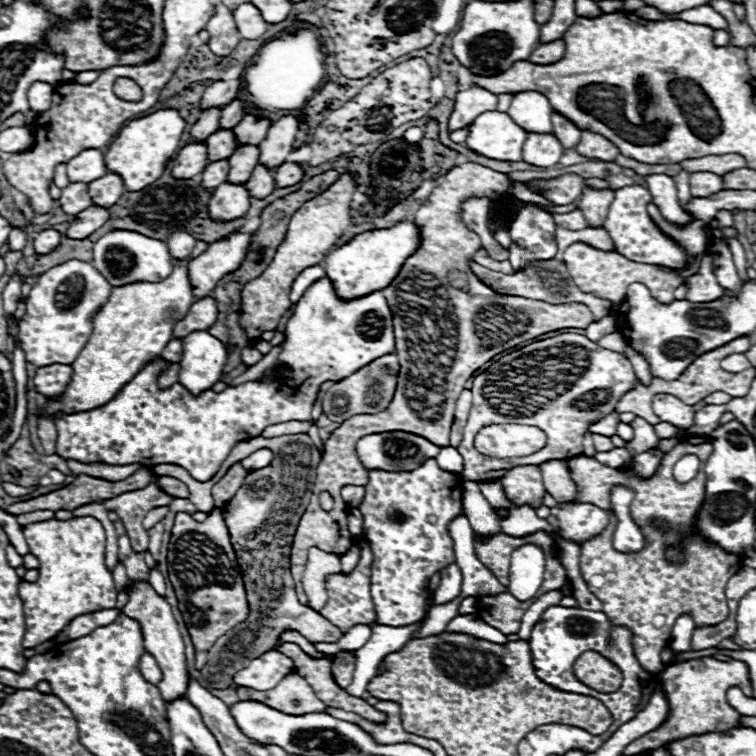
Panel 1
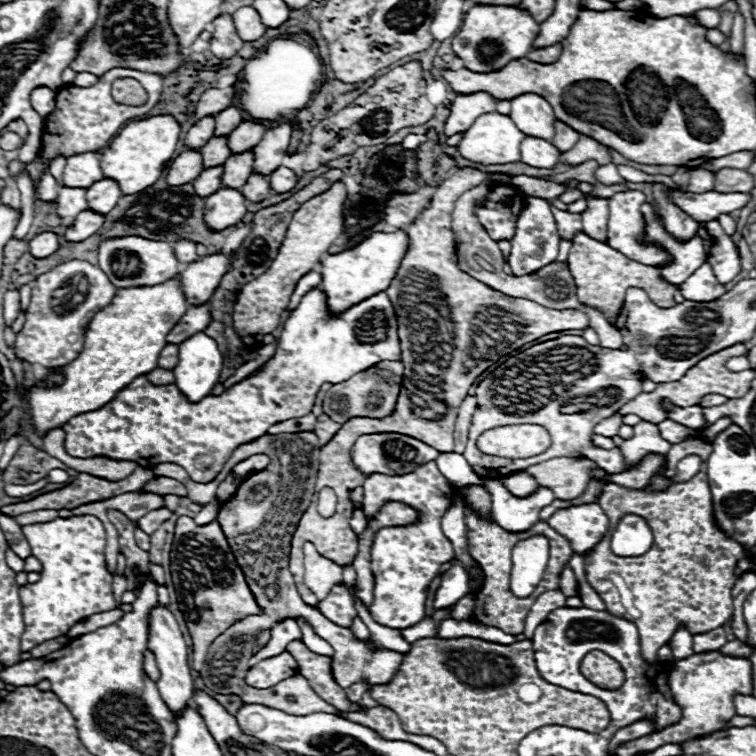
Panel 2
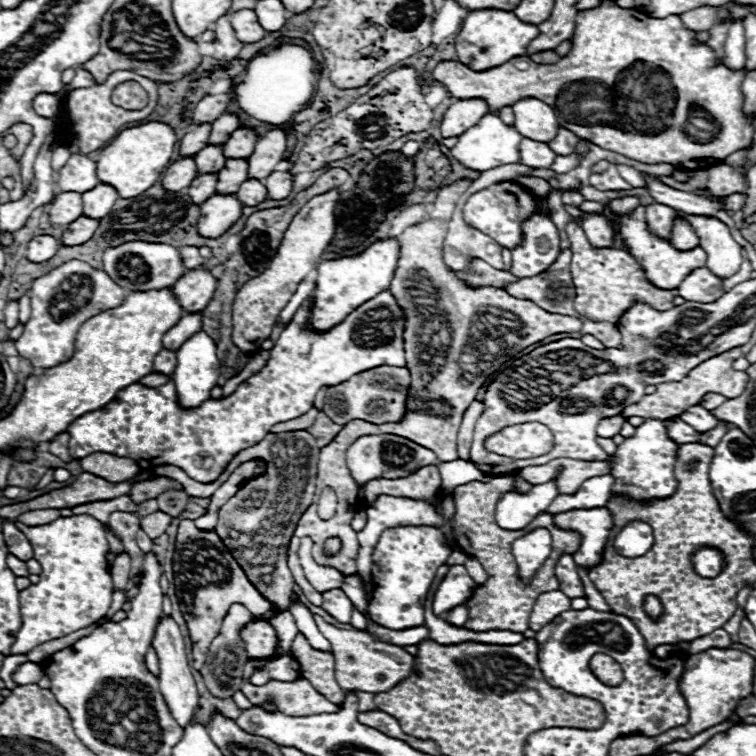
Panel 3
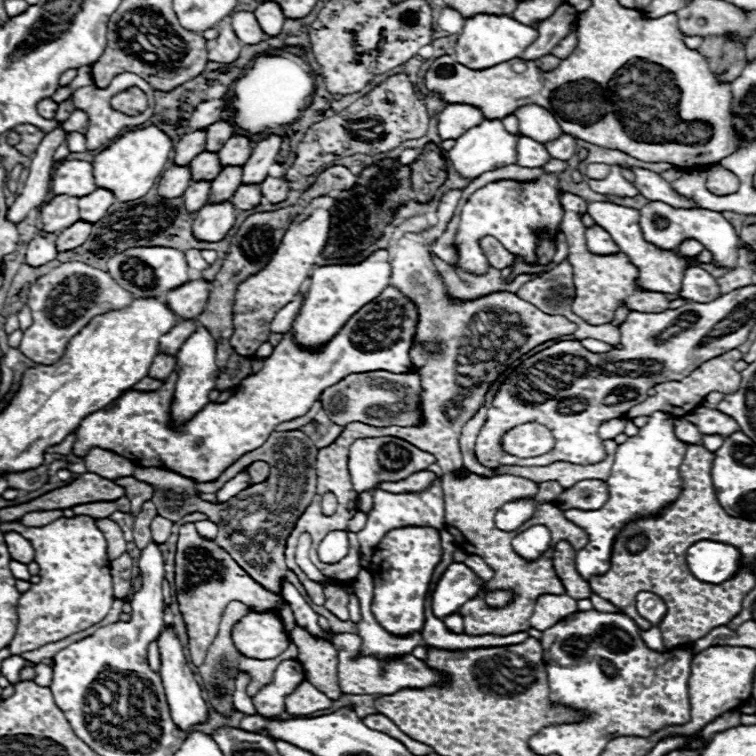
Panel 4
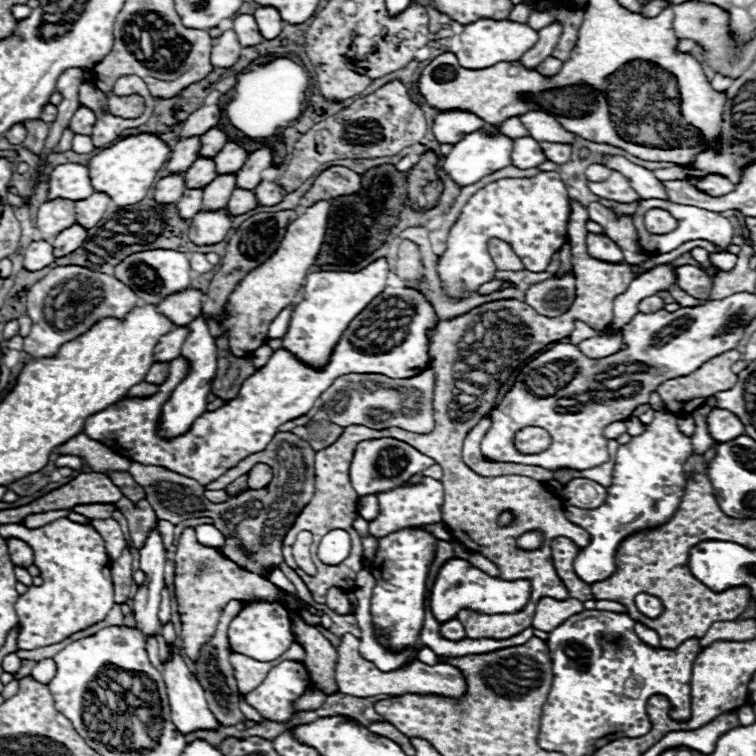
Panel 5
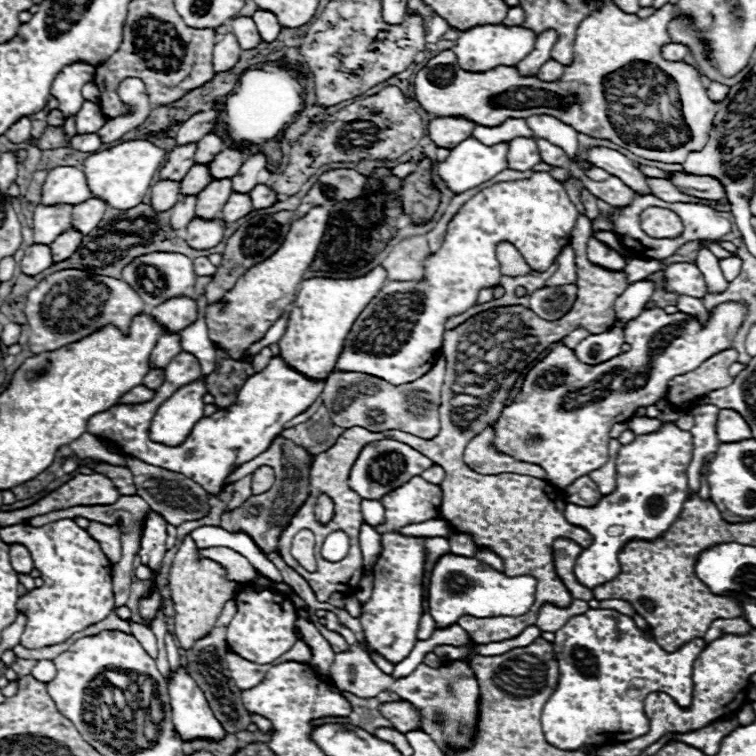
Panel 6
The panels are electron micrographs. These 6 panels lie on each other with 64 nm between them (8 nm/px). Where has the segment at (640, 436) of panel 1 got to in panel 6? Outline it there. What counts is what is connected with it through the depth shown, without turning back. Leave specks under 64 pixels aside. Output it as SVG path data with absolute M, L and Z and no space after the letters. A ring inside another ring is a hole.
M666 422L656 432L636 436L630 444L622 446L616 458L616 488L604 496L596 506L584 508L566 504L564 516L592 534L592 544L578 556L574 574L580 584L596 588L616 574L620 574L618 552L628 540L654 540L662 536L678 518L684 500L688 498L686 468L692 460L692 434L680 430L674 422ZM614 526L620 530L614 536Z

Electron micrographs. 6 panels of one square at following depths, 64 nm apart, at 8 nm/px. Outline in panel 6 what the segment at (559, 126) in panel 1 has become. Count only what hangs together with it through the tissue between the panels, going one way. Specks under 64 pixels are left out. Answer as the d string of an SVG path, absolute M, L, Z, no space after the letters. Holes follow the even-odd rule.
M540 138L536 140L536 144L538 144L538 148L540 148L542 162L552 164L552 166L558 166L558 168L566 168L566 166L568 166L570 158L568 158L568 154L566 154L560 146L554 146L554 144L550 144L548 140L540 140Z

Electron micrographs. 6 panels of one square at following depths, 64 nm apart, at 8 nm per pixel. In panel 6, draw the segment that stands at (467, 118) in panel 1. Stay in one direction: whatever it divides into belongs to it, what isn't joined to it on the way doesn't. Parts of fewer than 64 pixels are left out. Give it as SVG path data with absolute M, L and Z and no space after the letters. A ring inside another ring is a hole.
M438 116L430 120L428 134L436 146L454 148L460 140L466 140L472 134L476 124L472 120L464 120L464 116Z

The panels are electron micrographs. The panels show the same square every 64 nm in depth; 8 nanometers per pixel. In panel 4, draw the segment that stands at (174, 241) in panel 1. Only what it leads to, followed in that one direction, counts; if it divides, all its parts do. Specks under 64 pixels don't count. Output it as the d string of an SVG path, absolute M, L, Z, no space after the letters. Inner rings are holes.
M190 248L190 250L184 252L184 256L186 256L186 262L188 262L190 268L196 268L196 270L204 270L204 268L208 268L208 262L200 256L200 250Z

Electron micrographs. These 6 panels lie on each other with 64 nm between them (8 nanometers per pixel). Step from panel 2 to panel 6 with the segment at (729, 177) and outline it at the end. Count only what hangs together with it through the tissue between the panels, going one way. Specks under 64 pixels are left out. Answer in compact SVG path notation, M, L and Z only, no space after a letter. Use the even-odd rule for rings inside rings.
M676 174L674 178L670 178L680 190L684 190L686 194L698 196L698 198L706 198L706 200L720 200L726 196L724 186L720 184L720 180L712 178L712 176L694 176L694 174Z

